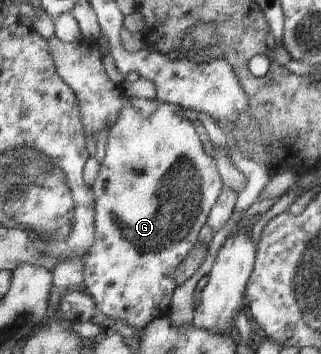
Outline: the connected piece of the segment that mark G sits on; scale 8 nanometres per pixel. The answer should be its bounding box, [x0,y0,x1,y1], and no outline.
[82,97,225,329]

